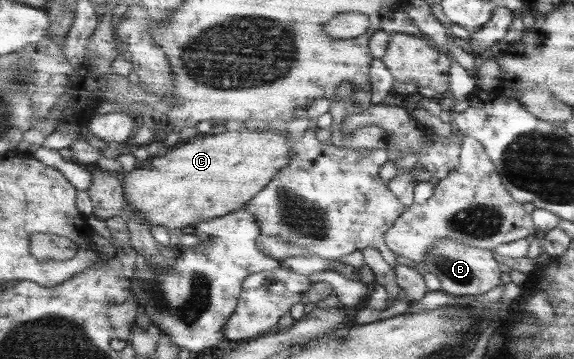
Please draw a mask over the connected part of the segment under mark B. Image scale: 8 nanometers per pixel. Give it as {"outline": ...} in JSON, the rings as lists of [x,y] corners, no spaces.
{"outline":[[[450,239],[434,243],[423,258],[423,266],[422,271],[434,274],[440,280],[440,291],[453,296],[471,298],[500,285],[501,272],[492,258],[492,250],[462,245]]]}

